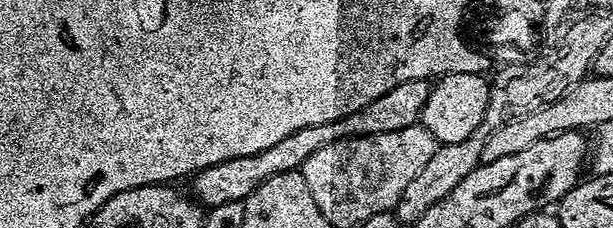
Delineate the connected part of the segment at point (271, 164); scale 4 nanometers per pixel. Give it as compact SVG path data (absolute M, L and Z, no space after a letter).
M426 78L405 80L405 84L397 84L397 88L389 88L389 92L385 92L383 96L377 96L377 100L373 100L371 104L365 104L363 108L357 108L349 116L327 124L317 124L313 128L301 128L293 132L293 136L285 136L285 140L273 144L273 148L265 148L263 152L257 152L253 156L225 160L221 164L213 164L204 170L198 170L190 179L191 186L195 189L194 197L207 208L229 204L233 201L242 202L244 198L251 195L253 188L269 180L269 176L277 176L277 172L300 169L303 161L317 148L323 148L325 144L331 144L342 138L397 132L401 128L414 126L420 121L425 100L431 88L432 83Z

